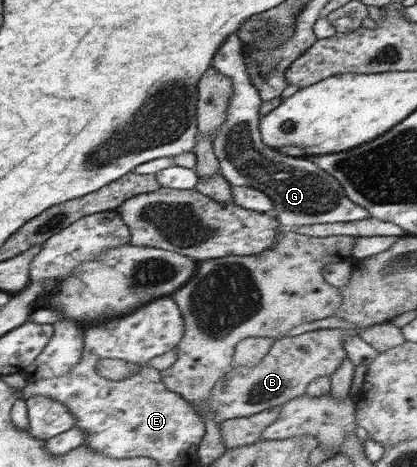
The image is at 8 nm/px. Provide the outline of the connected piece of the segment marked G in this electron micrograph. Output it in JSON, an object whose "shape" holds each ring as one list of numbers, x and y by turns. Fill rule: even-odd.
{"shape":[[231,34,223,46,218,48,213,66,233,83,227,116,212,140,220,174,230,181,231,186,247,186,265,193,278,211,275,219,278,220,280,229,293,229,316,223,357,222,370,217,370,212,345,195,342,184,327,171,323,171,317,163,313,163,312,159,287,156,263,144,259,129,262,96,259,95,259,89,251,83,242,41,238,35]]}

